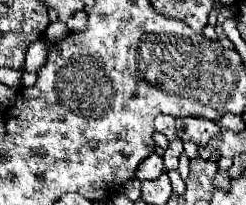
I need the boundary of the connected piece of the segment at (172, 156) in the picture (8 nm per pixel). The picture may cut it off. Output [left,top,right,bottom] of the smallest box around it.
[162,139,182,171]

